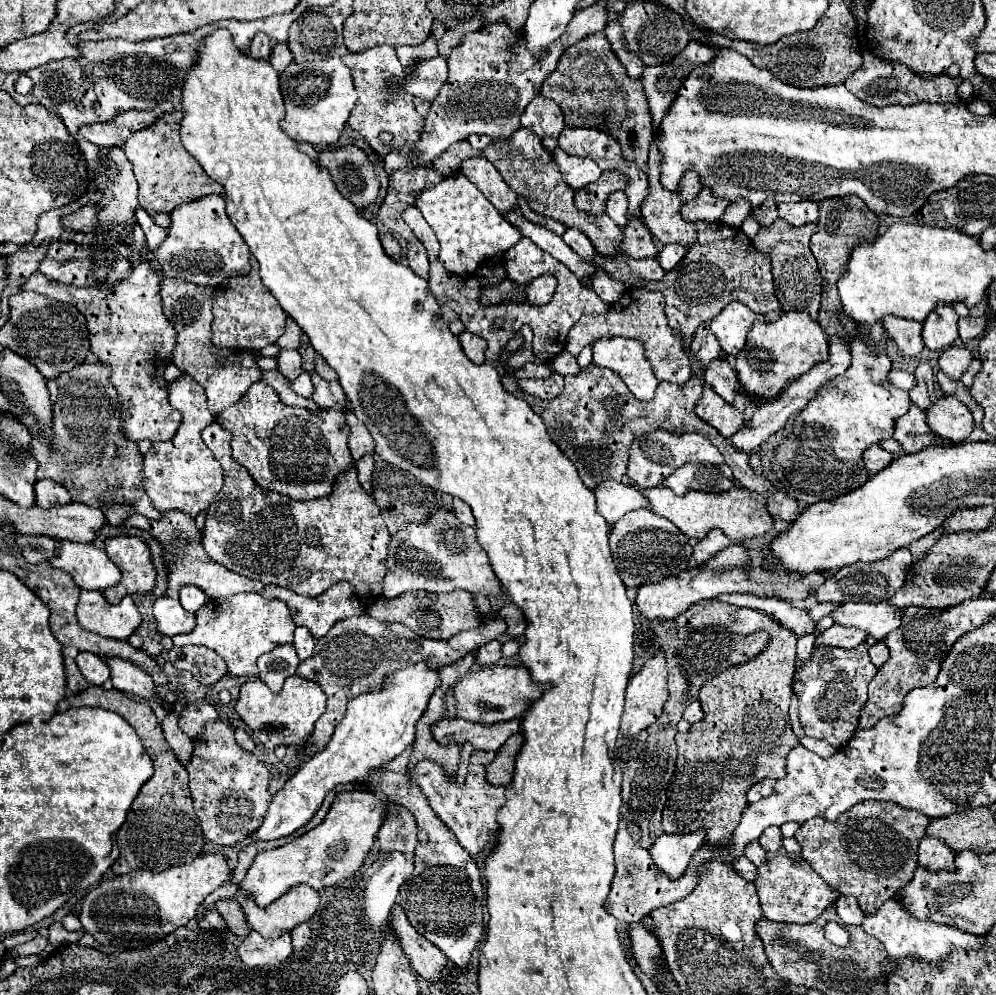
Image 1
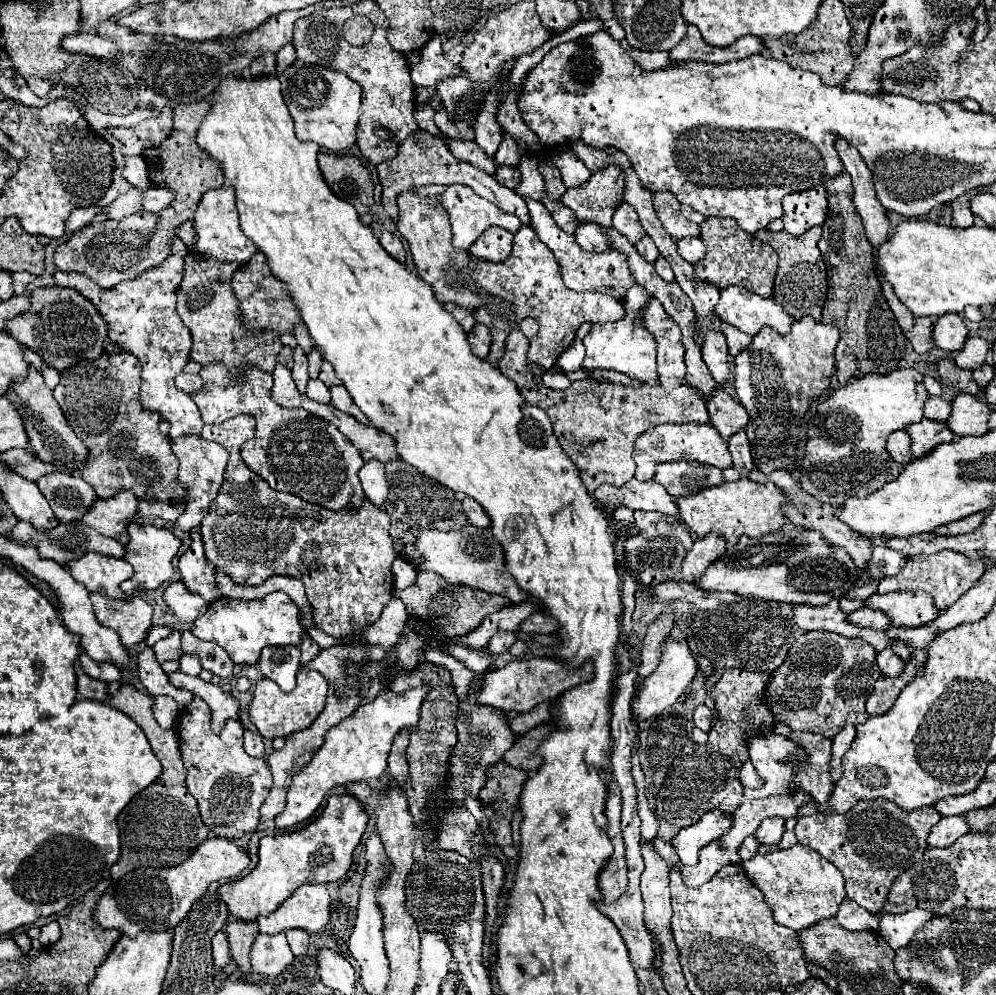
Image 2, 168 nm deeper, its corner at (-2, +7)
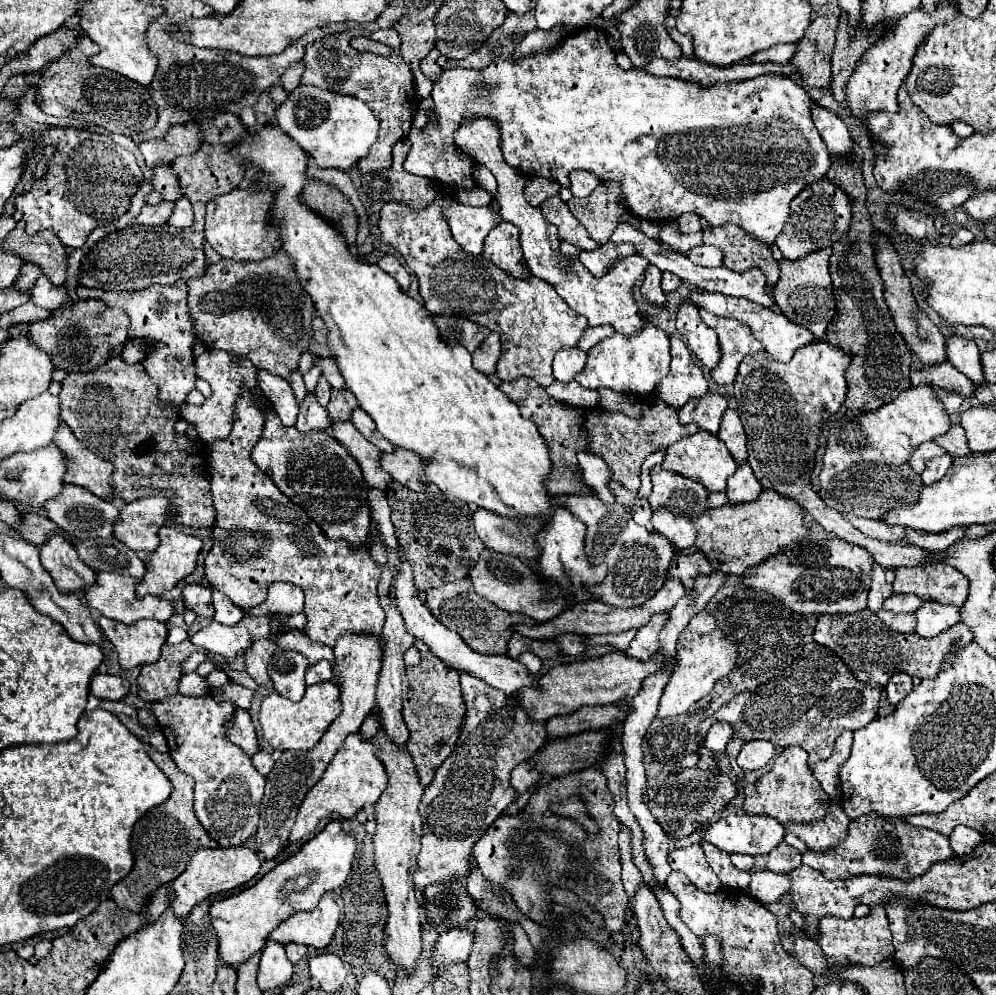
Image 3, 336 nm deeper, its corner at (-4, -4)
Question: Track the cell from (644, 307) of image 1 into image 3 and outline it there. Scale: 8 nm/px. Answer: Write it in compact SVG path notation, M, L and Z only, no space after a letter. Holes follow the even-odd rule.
M675 334L669 336L671 342L671 370L657 384L655 396L673 408L681 408L689 398L699 398L707 392L707 380L703 370L691 358L685 342Z

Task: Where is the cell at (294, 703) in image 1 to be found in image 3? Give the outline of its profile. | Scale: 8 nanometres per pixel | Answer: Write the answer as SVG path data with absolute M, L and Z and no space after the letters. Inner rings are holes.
M323 682L323 684L313 684L307 686L305 696L301 702L291 702L283 698L277 692L271 692L269 696L263 698L261 702L261 712L259 712L259 722L263 730L265 742L273 746L273 750L309 750L313 748L319 738L325 734L329 724L339 716L341 706L339 706L339 688L335 682Z

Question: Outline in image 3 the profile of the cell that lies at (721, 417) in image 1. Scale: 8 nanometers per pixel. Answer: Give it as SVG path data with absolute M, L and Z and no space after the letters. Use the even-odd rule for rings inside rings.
M725 410L723 414L723 420L721 420L721 428L719 428L719 434L717 434L727 450L731 452L733 460L739 464L739 462L745 462L747 460L747 448L745 448L745 430L743 430L743 424L737 416L735 410Z

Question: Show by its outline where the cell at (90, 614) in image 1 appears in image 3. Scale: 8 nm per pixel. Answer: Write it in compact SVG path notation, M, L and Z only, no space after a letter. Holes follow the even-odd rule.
M101 616L99 628L105 638L115 646L119 664L123 668L135 668L141 664L157 662L161 646L167 638L165 624L157 620L139 620L139 624L119 624L111 618Z

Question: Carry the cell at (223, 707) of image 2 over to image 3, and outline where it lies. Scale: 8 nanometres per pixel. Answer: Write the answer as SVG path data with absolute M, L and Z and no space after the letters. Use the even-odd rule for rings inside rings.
M235 708L235 716L231 716L231 724L227 728L227 740L237 744L247 756L253 756L259 750L255 728L247 710Z

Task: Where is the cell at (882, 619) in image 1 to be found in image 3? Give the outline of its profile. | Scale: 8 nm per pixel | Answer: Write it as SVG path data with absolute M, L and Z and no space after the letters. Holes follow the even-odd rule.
M923 602L917 608L915 616L917 616L915 632L923 638L933 638L959 622L959 608L937 602Z

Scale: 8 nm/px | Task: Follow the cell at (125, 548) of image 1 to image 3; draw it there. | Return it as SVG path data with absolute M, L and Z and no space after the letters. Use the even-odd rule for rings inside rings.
M161 528L159 530L159 548L155 548L155 552L149 552L149 560L147 560L147 572L143 576L143 580L139 580L137 584L137 596L161 596L163 592L171 590L177 582L181 582L185 576L189 576L195 568L195 560L197 554L201 550L201 538L197 536L187 536L183 532L177 532L175 528Z

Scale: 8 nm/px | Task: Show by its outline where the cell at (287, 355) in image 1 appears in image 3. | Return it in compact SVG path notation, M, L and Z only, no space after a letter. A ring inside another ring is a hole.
M307 392L301 406L299 406L299 416L297 416L297 430L299 432L307 432L307 430L325 430L329 428L329 416L327 410L323 406L319 406L319 402L315 400L313 392Z

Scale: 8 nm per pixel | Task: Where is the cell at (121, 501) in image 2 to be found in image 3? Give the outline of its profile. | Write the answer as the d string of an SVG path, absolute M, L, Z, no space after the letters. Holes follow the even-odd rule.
M161 496L141 498L123 506L113 524L113 536L135 552L151 552L157 548L157 532L165 522L165 508L169 500Z

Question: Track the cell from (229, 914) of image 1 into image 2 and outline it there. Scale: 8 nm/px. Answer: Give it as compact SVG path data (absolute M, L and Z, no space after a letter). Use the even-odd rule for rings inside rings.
M227 921L227 939L229 939L233 961L237 963L237 967L245 975L251 973L249 949L251 949L257 935L259 935L259 927L257 927L255 921L249 921L249 923L245 923L245 921Z

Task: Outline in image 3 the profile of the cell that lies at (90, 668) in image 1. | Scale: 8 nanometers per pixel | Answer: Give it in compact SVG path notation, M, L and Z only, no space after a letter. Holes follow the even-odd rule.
M97 672L91 680L91 694L95 694L101 700L121 700L129 692L129 682L121 676L101 674Z

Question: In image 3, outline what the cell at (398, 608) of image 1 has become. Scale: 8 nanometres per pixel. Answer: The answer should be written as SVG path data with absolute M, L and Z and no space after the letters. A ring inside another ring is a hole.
M467 578L463 580L455 580L449 584L443 584L439 588L433 588L431 592L427 592L427 602L425 606L429 608L429 612L449 630L457 632L465 644L479 652L479 654L505 654L507 652L507 640L511 638L511 626L513 624L535 624L533 618L527 618L523 614L509 614L503 612L499 608L495 608L491 602L479 598L473 590L473 586L469 584ZM507 630L507 634L503 634Z

